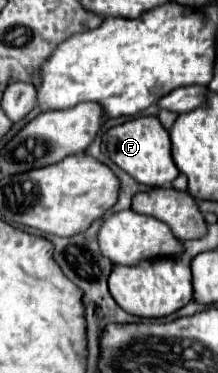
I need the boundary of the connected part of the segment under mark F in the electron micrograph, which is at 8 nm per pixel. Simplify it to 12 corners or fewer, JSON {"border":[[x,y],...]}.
{"border":[[158,117],[102,135],[102,151],[142,185],[178,177]]}

